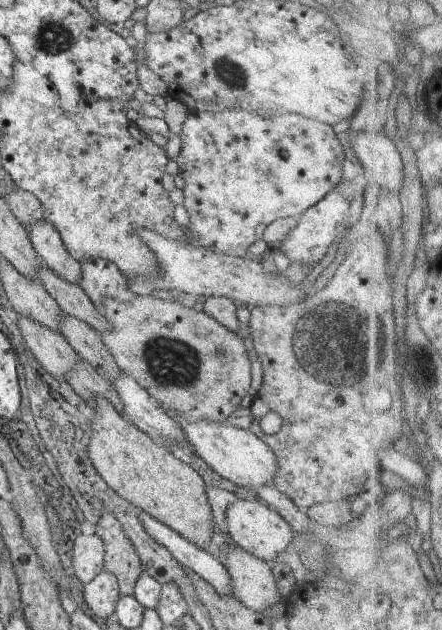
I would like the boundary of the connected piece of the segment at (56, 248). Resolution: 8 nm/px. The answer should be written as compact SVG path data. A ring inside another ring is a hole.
M43 219L30 227L28 233L44 266L66 282L81 284L81 263L67 251L60 232L55 229L53 224Z

